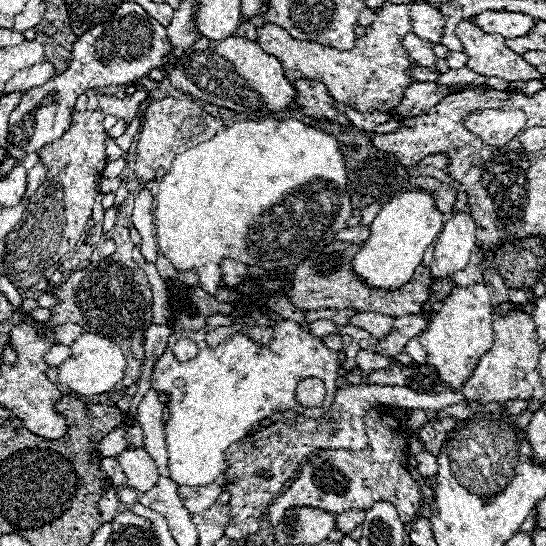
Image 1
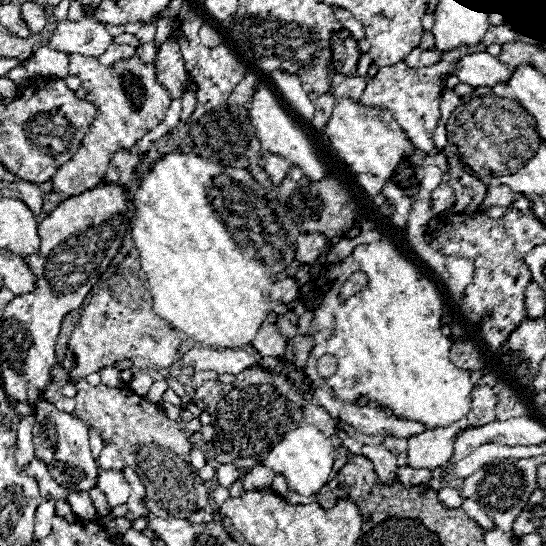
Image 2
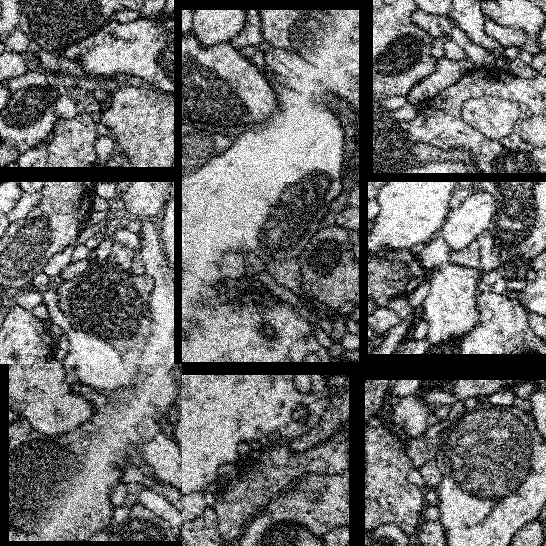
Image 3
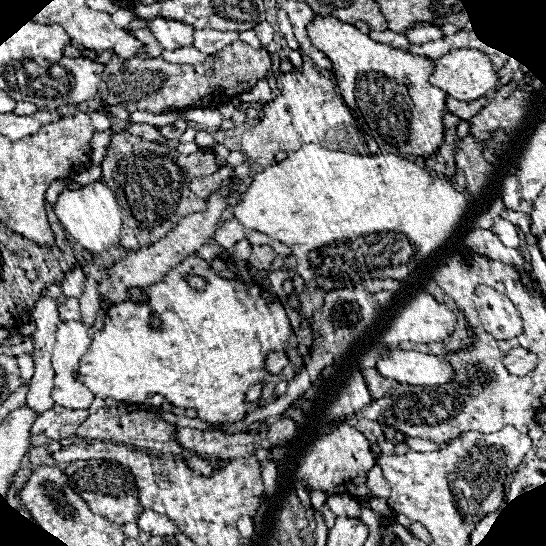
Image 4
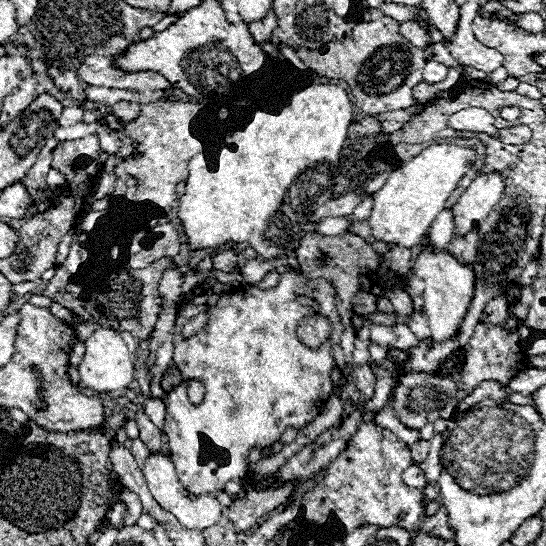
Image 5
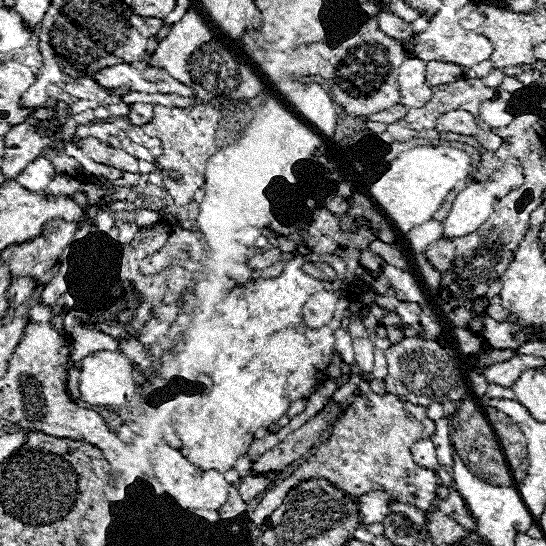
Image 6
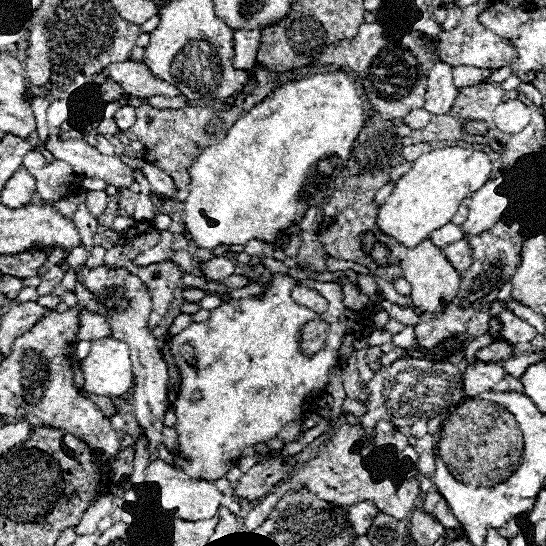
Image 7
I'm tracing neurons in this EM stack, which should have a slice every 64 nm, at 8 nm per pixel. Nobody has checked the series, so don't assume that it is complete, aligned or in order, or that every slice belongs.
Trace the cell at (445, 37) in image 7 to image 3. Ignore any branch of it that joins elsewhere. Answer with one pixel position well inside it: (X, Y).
(511, 38)

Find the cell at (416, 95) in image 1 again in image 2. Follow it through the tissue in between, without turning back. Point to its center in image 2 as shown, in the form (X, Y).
(173, 74)

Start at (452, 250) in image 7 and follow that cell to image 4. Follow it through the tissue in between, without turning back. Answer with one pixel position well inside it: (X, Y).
(377, 386)

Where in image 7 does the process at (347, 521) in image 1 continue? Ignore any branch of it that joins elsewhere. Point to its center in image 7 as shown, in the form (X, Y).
(361, 515)

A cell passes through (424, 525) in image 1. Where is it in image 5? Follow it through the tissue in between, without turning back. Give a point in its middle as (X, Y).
(437, 525)

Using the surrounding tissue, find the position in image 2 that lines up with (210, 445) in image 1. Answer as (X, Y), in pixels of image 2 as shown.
(436, 375)

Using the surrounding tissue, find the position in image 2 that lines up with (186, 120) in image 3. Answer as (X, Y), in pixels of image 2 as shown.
(96, 285)

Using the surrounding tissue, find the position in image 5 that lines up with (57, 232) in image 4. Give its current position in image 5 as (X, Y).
(96, 397)

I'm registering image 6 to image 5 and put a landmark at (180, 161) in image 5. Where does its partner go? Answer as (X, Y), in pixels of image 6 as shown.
(194, 165)

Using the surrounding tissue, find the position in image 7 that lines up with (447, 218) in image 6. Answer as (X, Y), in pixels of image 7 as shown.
(461, 223)

